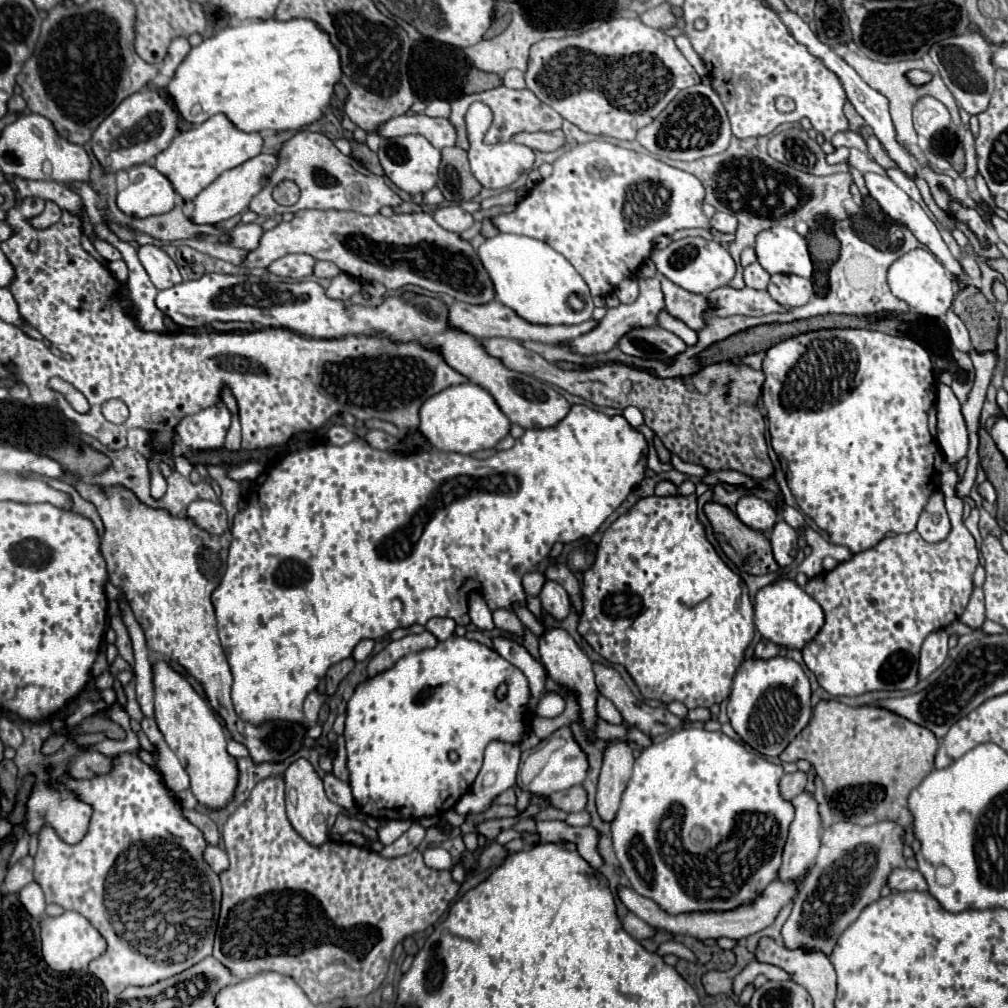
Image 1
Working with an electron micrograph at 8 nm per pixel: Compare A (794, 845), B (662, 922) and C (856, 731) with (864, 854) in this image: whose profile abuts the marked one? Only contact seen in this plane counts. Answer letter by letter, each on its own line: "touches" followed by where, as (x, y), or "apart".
A: touches (818, 850)
B: touches (800, 884)
C: touches (872, 824)

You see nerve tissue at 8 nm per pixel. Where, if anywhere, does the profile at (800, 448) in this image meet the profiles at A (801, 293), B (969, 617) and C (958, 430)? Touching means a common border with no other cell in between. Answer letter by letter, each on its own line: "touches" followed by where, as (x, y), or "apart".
A: apart
B: apart
C: touches (940, 450)

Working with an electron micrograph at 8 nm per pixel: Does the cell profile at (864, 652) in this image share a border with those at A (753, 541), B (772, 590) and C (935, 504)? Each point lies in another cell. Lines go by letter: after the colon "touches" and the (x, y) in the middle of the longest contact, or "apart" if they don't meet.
A: apart
B: touches (821, 610)
C: touches (948, 518)

